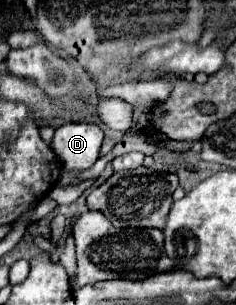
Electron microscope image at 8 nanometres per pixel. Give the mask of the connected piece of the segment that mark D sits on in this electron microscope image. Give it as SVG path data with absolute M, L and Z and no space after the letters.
M64 123L54 131L52 149L66 169L90 169L104 139L104 131L92 123Z

